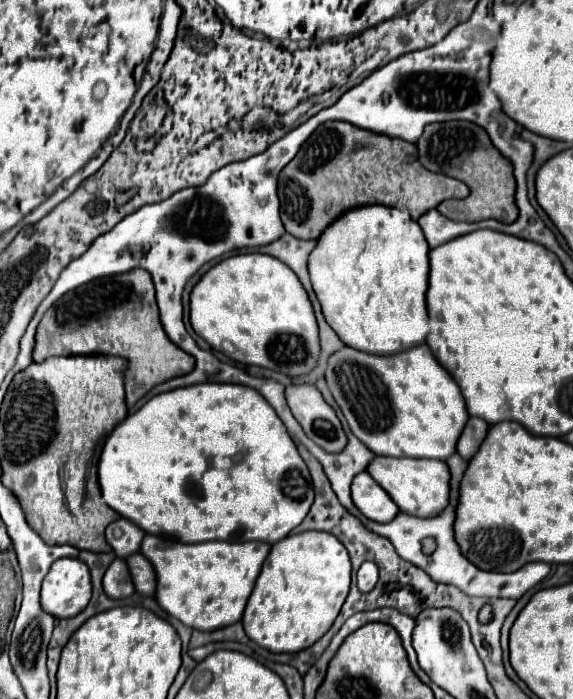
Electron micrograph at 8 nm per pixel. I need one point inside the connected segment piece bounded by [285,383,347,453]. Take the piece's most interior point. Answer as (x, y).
(319, 422)

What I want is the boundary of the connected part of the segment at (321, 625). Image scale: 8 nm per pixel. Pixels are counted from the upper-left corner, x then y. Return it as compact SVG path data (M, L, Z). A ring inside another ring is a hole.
M303 531L277 541L257 577L243 613L249 639L273 653L297 653L311 647L333 625L351 585L351 561L337 537Z

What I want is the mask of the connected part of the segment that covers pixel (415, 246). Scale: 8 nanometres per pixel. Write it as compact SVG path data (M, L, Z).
M385 205L349 209L323 231L323 237L319 237L315 249L309 253L307 271L325 321L345 345L373 355L393 355L425 343L429 245L419 223L413 221L407 211Z

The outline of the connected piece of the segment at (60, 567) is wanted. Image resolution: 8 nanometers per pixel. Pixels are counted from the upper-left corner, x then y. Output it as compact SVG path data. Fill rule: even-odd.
M59 559L41 585L41 607L57 619L75 617L91 599L89 569L79 559Z

